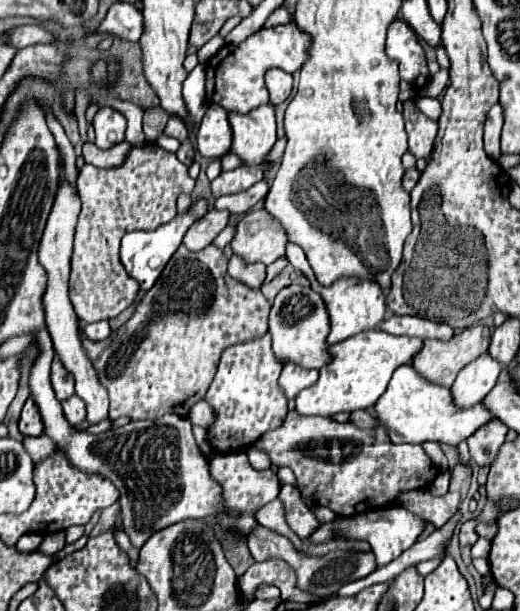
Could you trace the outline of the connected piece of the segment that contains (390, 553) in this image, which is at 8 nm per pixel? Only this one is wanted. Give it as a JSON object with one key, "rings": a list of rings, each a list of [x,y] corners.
{"rings":[[[391,506],[387,510],[369,510],[351,518],[335,518],[333,522],[323,522],[311,536],[309,536],[309,544],[321,544],[329,538],[351,538],[351,540],[367,540],[373,548],[373,552],[377,554],[377,566],[383,568],[387,566],[391,560],[399,558],[409,546],[413,546],[417,542],[417,536],[423,532],[425,528],[425,520],[421,520],[419,516],[411,514],[409,510],[405,510],[403,506]]]}

